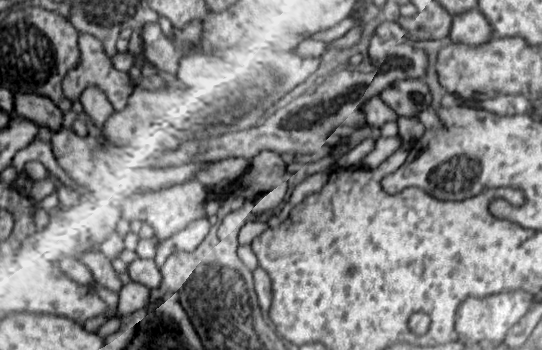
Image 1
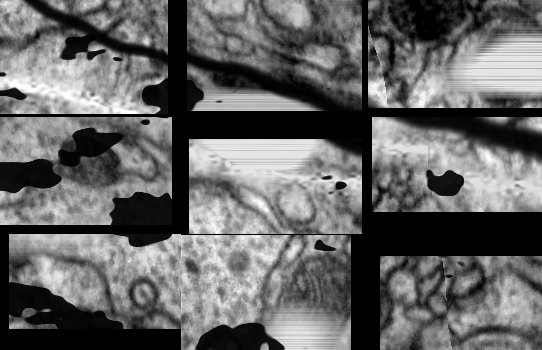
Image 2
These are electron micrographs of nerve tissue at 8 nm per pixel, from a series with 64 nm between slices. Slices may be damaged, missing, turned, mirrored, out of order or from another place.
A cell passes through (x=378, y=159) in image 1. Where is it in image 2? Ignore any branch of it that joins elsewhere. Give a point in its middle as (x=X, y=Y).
(x=149, y=130)

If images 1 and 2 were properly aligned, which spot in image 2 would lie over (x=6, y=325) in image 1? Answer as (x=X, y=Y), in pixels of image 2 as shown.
(x=536, y=340)

